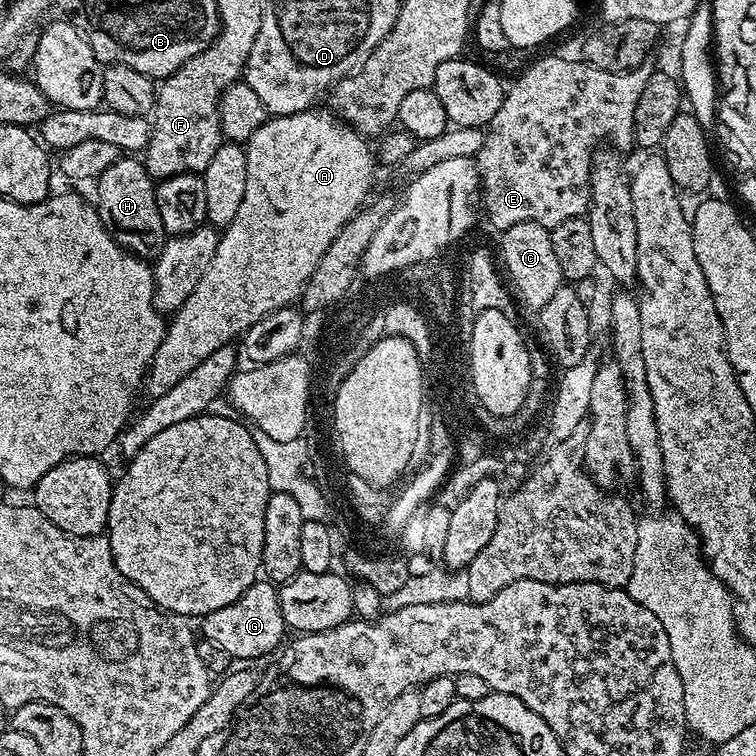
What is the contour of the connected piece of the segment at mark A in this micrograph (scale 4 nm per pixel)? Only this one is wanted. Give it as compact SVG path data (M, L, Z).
M316 111L295 112L289 116L272 116L265 119L264 124L258 126L258 130L254 130L252 137L246 142L244 150L246 154L246 194L242 194L242 202L238 205L238 214L234 214L234 222L230 222L227 228L223 229L218 242L218 250L214 254L214 262L210 262L210 266L206 266L206 274L202 274L198 286L194 286L194 294L190 294L190 298L186 298L186 302L182 302L180 309L167 323L164 338L152 356L152 363L148 366L146 392L149 392L149 397L166 394L166 390L170 390L170 386L182 382L182 378L186 378L186 374L190 374L190 370L197 368L203 360L210 358L210 354L214 354L214 350L239 341L244 331L250 326L254 326L254 322L266 318L266 314L277 312L279 308L295 305L303 297L304 288L314 274L318 262L322 262L322 254L326 254L326 250L330 250L330 242L334 242L334 238L338 238L342 226L346 226L346 222L351 216L355 216L361 208L365 207L366 201L369 199L368 191L372 188L372 175L375 174L376 168L378 169L373 145L356 129L349 128L347 124L334 118L331 111Z

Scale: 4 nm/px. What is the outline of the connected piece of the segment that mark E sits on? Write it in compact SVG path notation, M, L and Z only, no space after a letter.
M544 56L541 60L534 61L513 84L507 85L502 106L498 106L498 114L494 114L494 118L486 126L482 150L478 150L474 159L482 185L482 212L483 215L484 212L488 215L488 220L497 228L497 233L502 234L506 230L510 230L510 226L518 226L518 222L538 222L538 226L551 230L570 218L583 217L588 211L588 203L592 197L590 177L593 152L597 151L605 142L616 150L633 147L636 138L634 134L634 112L638 110L638 100L642 98L642 90L646 86L649 73L643 67L635 68L633 72L598 70L579 59L576 60L570 61L568 68L564 68L564 60L560 56Z

